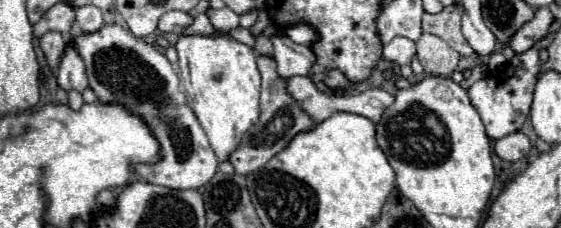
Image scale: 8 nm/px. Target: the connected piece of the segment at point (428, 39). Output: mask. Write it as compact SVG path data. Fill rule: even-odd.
M422 34L416 42L418 60L426 74L432 76L448 76L458 68L460 54L448 46L442 38L434 34Z

